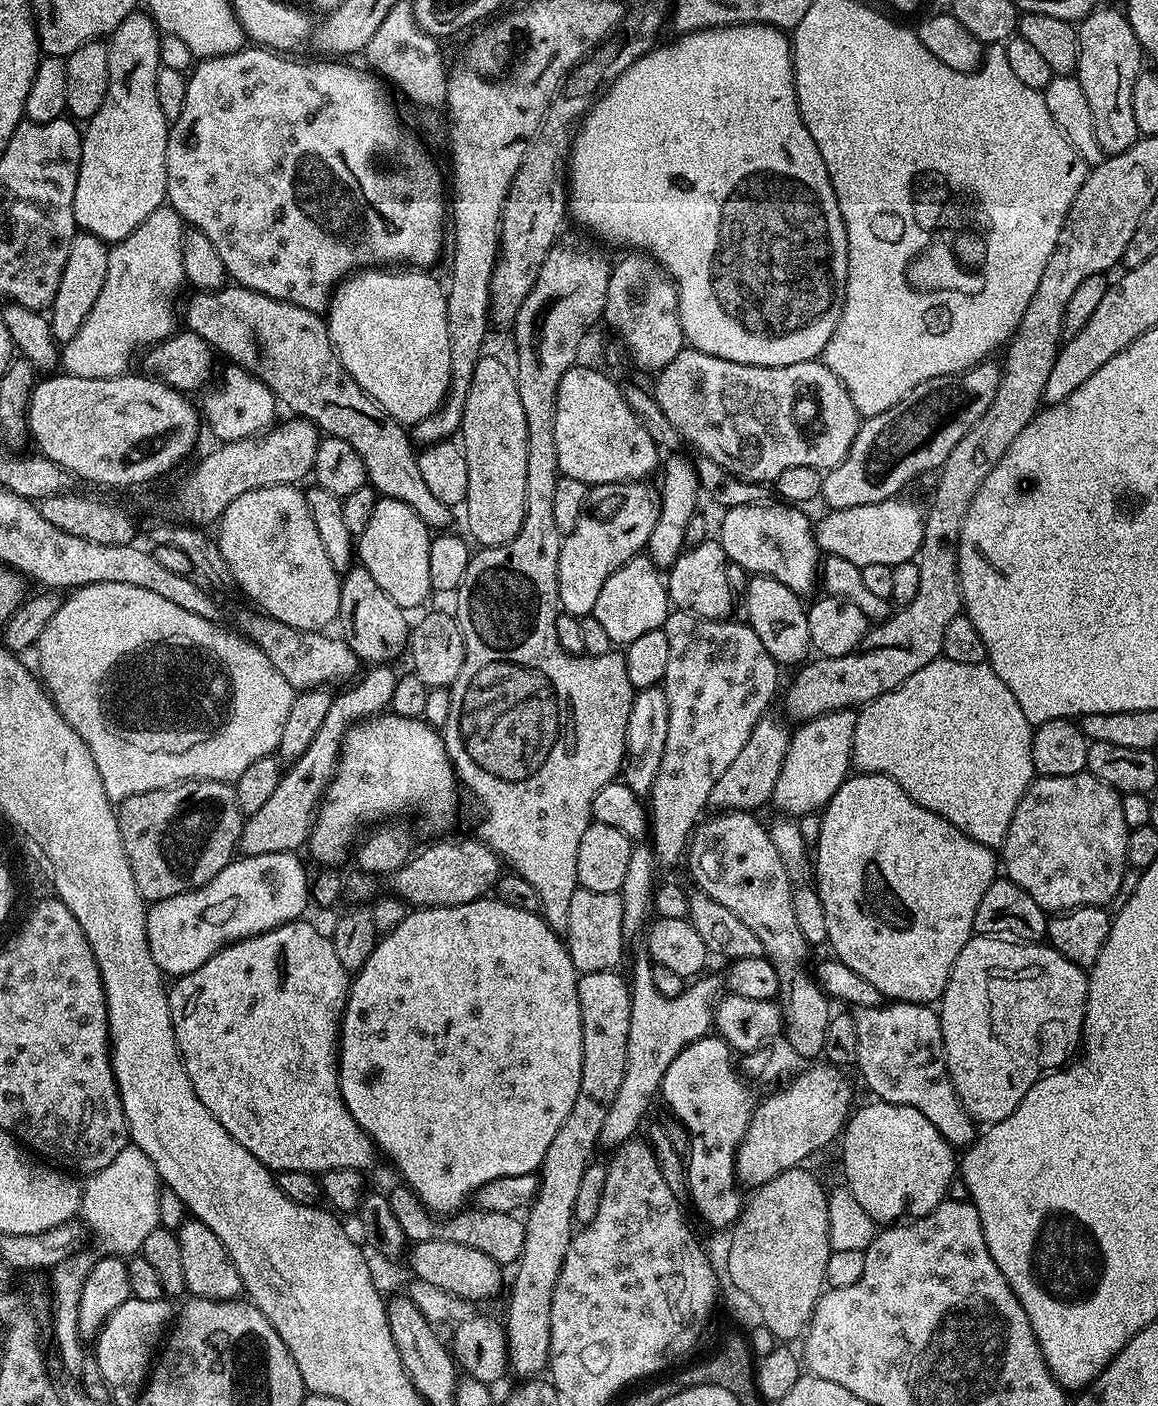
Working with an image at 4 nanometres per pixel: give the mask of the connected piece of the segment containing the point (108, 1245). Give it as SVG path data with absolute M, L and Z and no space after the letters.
M129 1142L102 1170L91 1173L83 1181L80 1190L79 1219L86 1225L92 1236L96 1235L103 1251L110 1256L127 1258L139 1253L144 1247L150 1230L161 1227L160 1192L162 1181L157 1176L150 1158L142 1150Z

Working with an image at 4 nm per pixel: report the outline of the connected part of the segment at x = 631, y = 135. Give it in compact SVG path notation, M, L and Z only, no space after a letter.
M730 24L722 28L701 28L699 32L686 32L675 37L673 44L661 43L653 47L642 58L638 58L632 65L617 76L611 84L599 93L598 99L592 107L584 113L575 129L570 145L570 151L566 157L566 208L570 216L577 220L584 228L596 232L600 240L608 244L621 244L624 250L639 250L655 260L657 265L670 277L676 287L676 315L680 317L680 326L684 331L684 339L697 352L705 352L718 358L726 358L730 362L742 362L750 366L770 366L771 368L785 368L794 366L794 362L806 362L815 360L823 353L826 342L832 337L836 329L833 313L828 313L832 308L832 255L847 251L844 238L844 223L840 217L840 207L836 201L836 195L832 189L830 178L826 174L826 162L822 162L822 154L814 146L814 138L806 130L806 126L800 117L800 107L796 104L796 82L792 75L792 49L790 40L781 29L771 28L768 24Z

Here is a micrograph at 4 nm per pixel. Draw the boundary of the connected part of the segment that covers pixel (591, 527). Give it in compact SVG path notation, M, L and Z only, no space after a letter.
M623 480L620 484L597 484L589 487L588 496L584 499L584 509L582 514L578 518L576 523L576 529L570 533L567 533L563 537L560 546L560 557L558 558L558 590L559 598L558 602L561 609L567 614L577 618L583 618L587 615L591 615L594 603L598 600L598 594L601 593L602 586L606 584L606 579L610 578L610 575L619 570L626 562L630 562L636 556L641 555L649 547L652 535L654 534L654 526L658 522L660 517L660 493L655 487L651 488L648 482L644 480Z

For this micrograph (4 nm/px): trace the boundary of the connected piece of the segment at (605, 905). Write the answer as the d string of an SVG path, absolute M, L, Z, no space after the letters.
M577 887L574 898L570 898L570 918L566 933L568 953L577 973L606 972L617 967L616 963L623 956L626 943L623 917L624 903L620 892L595 892Z

